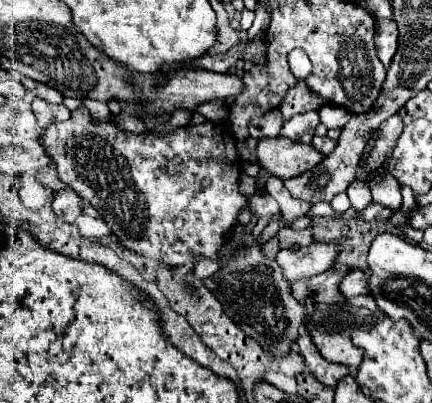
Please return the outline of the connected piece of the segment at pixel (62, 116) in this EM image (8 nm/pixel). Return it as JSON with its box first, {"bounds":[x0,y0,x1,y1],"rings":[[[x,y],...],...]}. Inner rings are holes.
{"bounds":[32,99,70,127],"rings":[[[34,99],[32,101],[32,111],[34,111],[40,127],[70,119],[70,111],[62,103],[54,105],[54,103],[48,103],[48,101],[42,101],[42,99]]]}

